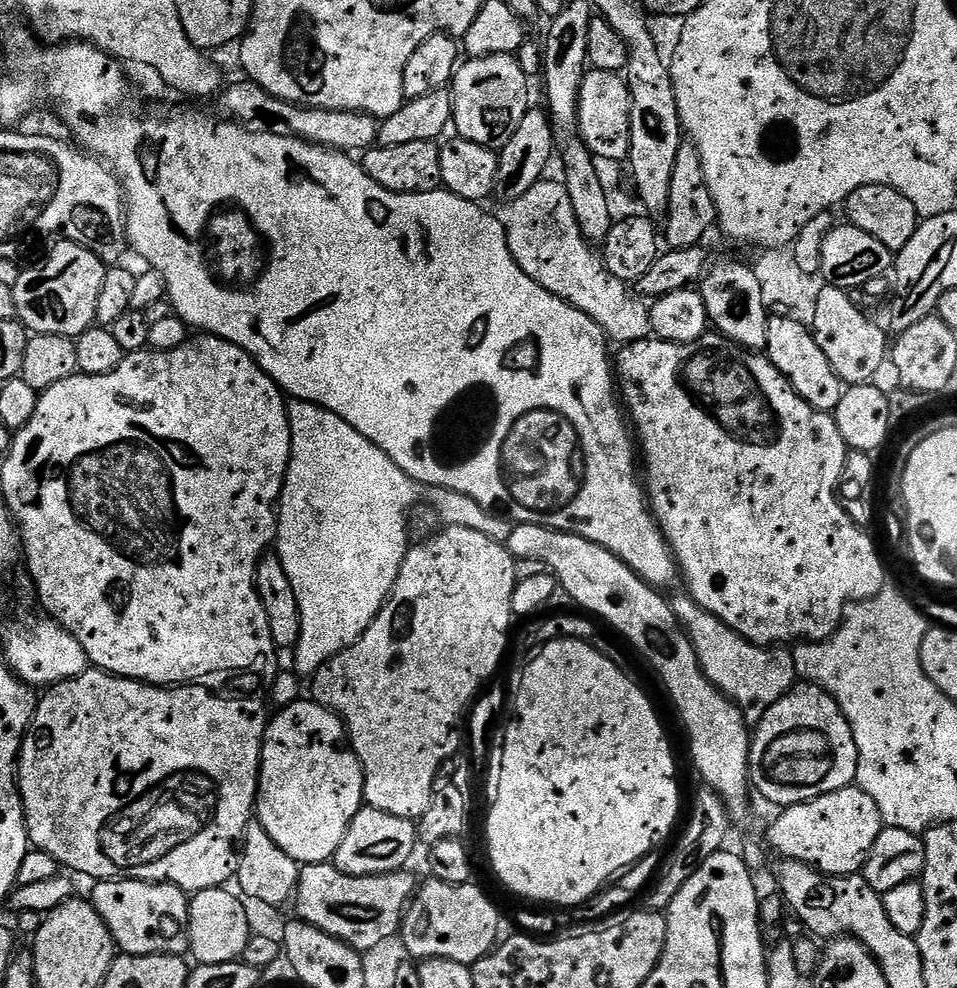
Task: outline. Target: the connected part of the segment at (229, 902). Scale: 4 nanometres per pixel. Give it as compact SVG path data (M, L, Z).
M227 887L211 888L191 897L188 906L188 946L191 959L196 964L230 964L244 955L252 932L247 925L243 899L235 891L228 891Z

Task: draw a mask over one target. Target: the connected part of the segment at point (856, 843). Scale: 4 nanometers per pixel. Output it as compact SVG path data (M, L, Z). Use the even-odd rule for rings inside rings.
M859 786L834 790L804 804L790 804L772 825L766 828L771 851L797 860L830 876L855 876L868 861L870 850L882 827L874 798Z

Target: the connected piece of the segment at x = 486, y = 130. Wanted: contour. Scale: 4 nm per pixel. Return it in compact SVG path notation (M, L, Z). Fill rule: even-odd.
M515 55L468 58L457 67L450 91L452 124L460 131L457 132L459 139L499 150L510 142L510 138L514 138L518 122L522 122L530 107L528 80L524 77L523 66L516 59Z

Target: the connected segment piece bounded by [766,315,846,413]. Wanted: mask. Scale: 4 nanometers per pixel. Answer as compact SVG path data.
M773 315L768 322L768 347L766 355L772 365L778 369L794 386L794 390L810 406L820 412L835 413L838 402L842 402L845 383L830 366L826 354L812 337L812 329L807 323L799 324L788 316Z

